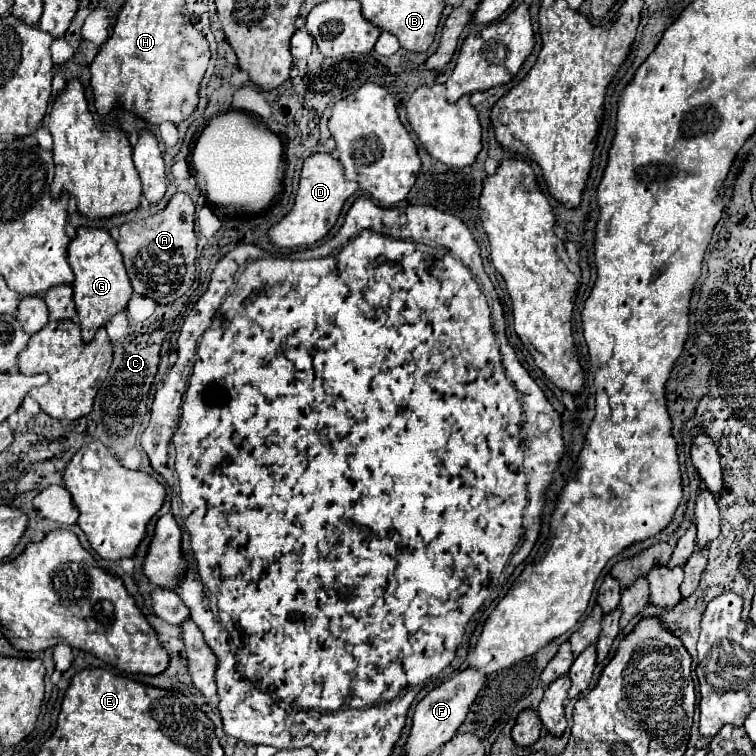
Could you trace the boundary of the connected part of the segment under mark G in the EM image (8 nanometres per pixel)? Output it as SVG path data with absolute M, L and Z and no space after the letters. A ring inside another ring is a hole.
M78 227L76 237L70 241L68 257L74 269L72 289L74 289L78 321L82 319L82 327L80 327L82 339L84 343L88 343L92 341L98 327L106 325L116 313L120 313L128 305L132 297L132 287L124 269L122 255L116 247L116 241L102 227Z

